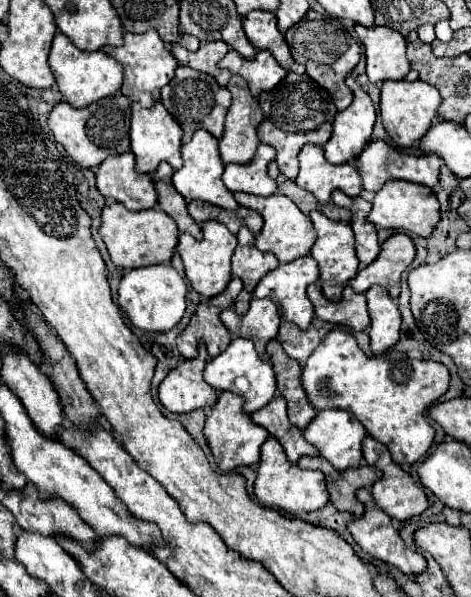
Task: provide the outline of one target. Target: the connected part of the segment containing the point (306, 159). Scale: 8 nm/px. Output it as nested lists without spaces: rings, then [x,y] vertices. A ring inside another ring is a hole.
[[[308,144],[298,154],[300,172],[296,182],[312,192],[322,204],[330,202],[332,190],[340,188],[348,196],[358,196],[362,190],[362,178],[352,164],[330,164],[324,158],[324,152],[316,144]]]

